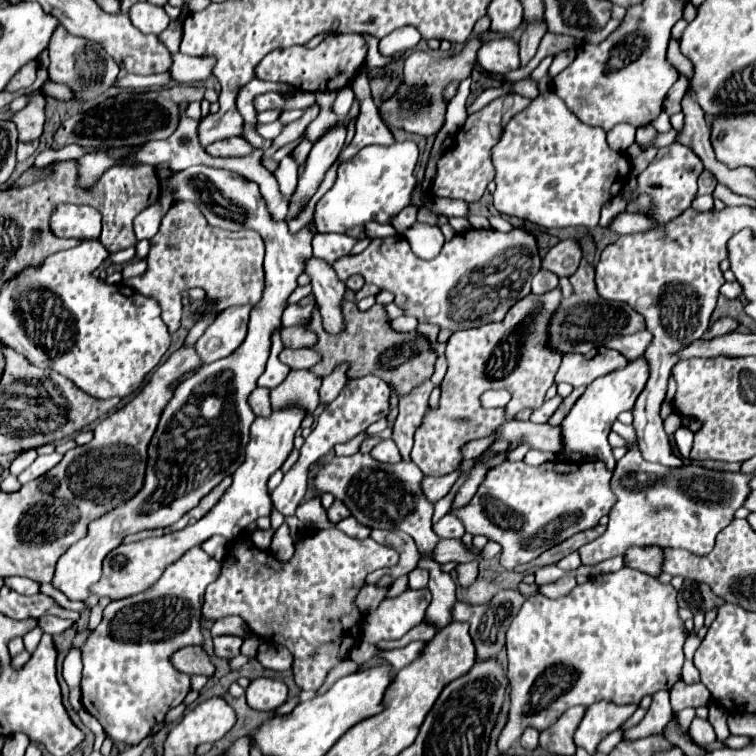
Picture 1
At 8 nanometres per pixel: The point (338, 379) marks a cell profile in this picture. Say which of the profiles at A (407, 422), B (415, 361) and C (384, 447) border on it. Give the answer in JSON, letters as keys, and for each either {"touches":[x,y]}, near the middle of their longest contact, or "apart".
{"A":"apart","B":{"touches":[335,369]},"C":"apart"}

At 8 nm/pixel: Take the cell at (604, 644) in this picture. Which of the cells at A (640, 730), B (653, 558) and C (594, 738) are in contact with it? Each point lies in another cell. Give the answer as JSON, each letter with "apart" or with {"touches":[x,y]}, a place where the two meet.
{"A":{"touches":[660,690]},"B":{"touches":[641,571]},"C":{"touches":[613,702]}}

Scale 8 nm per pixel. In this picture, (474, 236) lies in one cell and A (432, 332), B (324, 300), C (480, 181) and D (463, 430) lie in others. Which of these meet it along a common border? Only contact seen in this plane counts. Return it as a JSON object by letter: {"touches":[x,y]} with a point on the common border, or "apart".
{"A":{"touches":[430,323]},"B":{"touches":[336,274]},"C":"apart","D":{"touches":[493,321]}}

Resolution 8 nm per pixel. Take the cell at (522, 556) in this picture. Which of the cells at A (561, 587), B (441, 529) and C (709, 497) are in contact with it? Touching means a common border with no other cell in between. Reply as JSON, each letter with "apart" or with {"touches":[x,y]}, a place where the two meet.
{"A":"apart","B":{"touches":[460,521]},"C":{"touches":[612,493]}}

